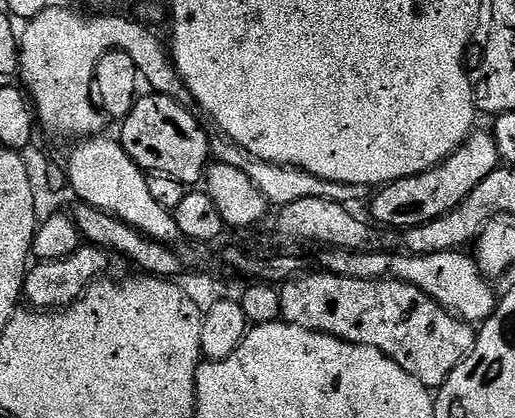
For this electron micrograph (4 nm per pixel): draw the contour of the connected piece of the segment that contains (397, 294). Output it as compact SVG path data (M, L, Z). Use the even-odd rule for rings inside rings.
M315 271L295 276L293 280L286 280L279 285L282 302L280 315L284 323L302 326L311 332L325 332L351 344L374 346L374 350L382 350L382 354L398 362L398 366L402 366L406 374L418 378L418 382L422 382L429 390L439 390L476 344L473 325L466 320L459 320L438 302L434 302L434 298L414 286L403 284L401 280L342 278L333 272Z

